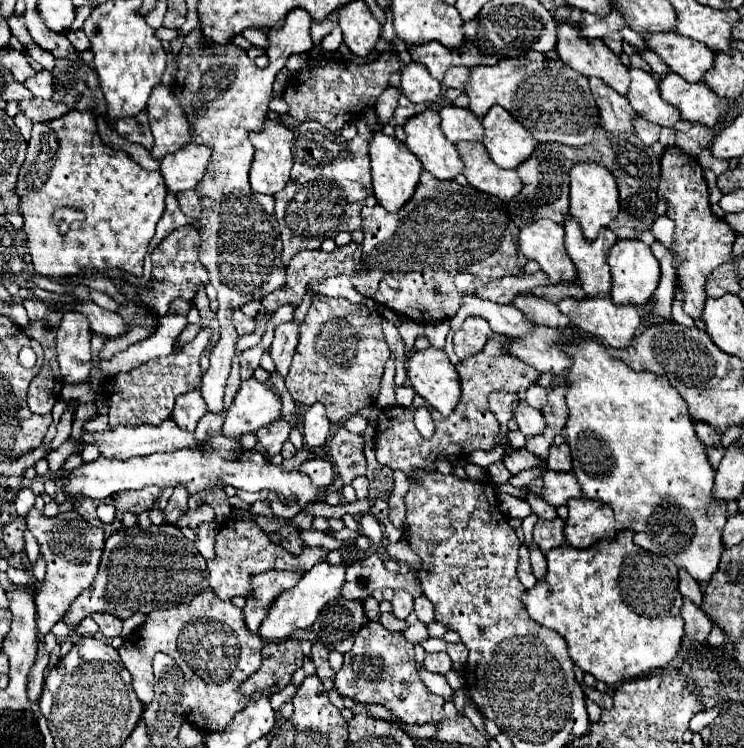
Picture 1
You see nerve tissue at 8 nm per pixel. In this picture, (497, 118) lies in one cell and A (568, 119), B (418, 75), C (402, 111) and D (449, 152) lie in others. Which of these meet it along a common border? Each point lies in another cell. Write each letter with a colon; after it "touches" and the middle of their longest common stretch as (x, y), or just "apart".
A: touches (514, 118)
B: apart
C: apart
D: apart

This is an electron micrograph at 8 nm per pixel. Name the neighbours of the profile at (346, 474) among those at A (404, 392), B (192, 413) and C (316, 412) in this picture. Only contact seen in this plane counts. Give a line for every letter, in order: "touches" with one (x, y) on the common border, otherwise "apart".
A: apart
B: apart
C: touches (329, 438)

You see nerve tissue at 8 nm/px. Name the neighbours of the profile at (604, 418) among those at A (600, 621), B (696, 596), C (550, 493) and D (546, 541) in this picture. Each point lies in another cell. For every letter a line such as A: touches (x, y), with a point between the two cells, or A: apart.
A: touches (637, 544)
B: touches (691, 576)
C: touches (578, 482)
D: apart

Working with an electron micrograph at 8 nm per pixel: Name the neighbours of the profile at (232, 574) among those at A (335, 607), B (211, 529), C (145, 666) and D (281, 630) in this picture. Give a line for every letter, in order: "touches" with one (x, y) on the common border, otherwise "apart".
A: apart
B: touches (214, 544)
C: touches (216, 594)
D: touches (313, 566)

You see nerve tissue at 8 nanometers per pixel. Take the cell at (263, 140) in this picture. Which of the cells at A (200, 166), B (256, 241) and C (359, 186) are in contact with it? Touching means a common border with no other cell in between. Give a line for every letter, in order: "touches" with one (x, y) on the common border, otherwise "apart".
A: apart
B: touches (252, 161)
C: touches (292, 164)

